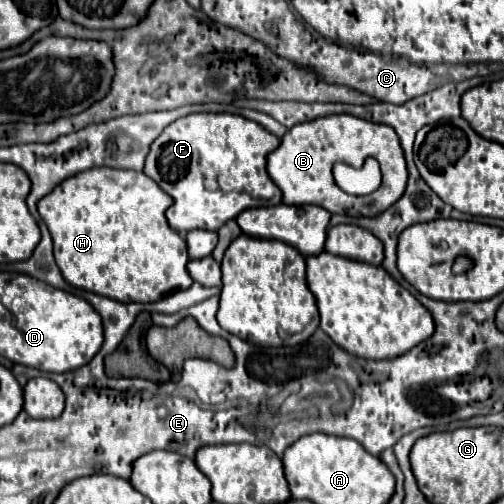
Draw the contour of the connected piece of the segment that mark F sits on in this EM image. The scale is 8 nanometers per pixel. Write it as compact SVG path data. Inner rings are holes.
M195 113L195 115L181 117L165 127L165 131L155 139L147 155L143 173L155 179L155 183L159 183L159 187L173 197L175 203L167 209L165 215L169 225L177 233L191 231L191 229L217 231L227 221L235 219L239 211L245 211L247 207L261 207L261 205L247 205L247 203L281 203L283 195L265 169L267 155L277 147L279 147L279 139L255 121L231 113Z

